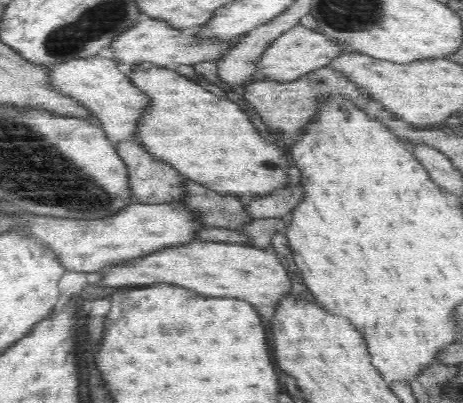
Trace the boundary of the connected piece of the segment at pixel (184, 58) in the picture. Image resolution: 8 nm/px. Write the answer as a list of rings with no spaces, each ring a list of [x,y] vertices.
[[[149,17],[141,24],[128,29],[126,33],[119,34],[109,46],[115,55],[119,69],[124,74],[130,72],[130,68],[139,63],[150,63],[150,66],[167,67],[175,70],[180,64],[203,63],[203,60],[218,60],[221,54],[231,48],[231,42],[215,42],[215,40],[197,40],[193,34],[183,34],[183,28],[171,25],[163,19]]]

